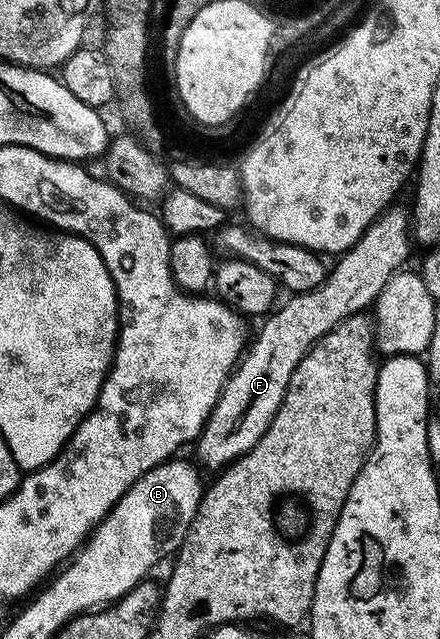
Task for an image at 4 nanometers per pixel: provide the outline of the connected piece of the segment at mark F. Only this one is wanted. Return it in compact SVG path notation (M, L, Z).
M395 203L370 224L368 231L351 249L335 260L338 262L334 266L329 266L325 280L316 290L293 294L289 298L291 301L283 300L276 311L261 322L262 330L255 337L253 334L242 360L226 380L220 399L216 407L212 407L198 436L198 457L208 468L221 471L256 447L284 399L292 371L296 371L306 352L341 321L357 313L366 313L373 306L388 279L405 266L402 264L410 257L410 245L411 210Z

